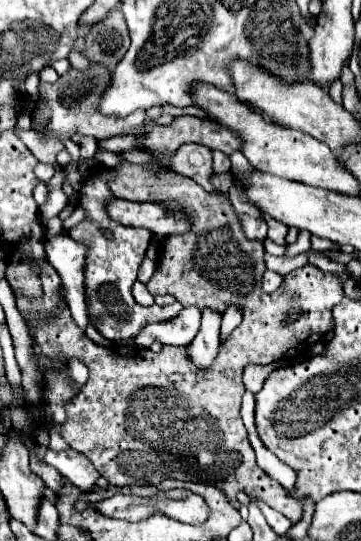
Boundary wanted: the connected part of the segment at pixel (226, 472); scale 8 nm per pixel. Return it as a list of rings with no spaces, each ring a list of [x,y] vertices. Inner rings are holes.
[[[123,163],[123,165],[115,167],[115,177],[111,179],[109,187],[111,187],[111,191],[113,191],[117,197],[127,199],[127,201],[163,201],[163,203],[169,203],[169,207],[183,207],[185,213],[191,215],[191,219],[193,219],[193,229],[191,229],[189,233],[185,233],[185,235],[169,235],[169,237],[165,239],[165,243],[161,243],[161,247],[159,247],[159,253],[161,253],[161,255],[159,255],[159,267],[157,267],[155,275],[149,279],[149,283],[147,283],[149,291],[151,291],[153,295],[169,293],[169,295],[177,297],[177,301],[179,301],[183,307],[189,307],[189,305],[195,305],[195,307],[199,307],[199,309],[209,307],[209,309],[215,309],[215,311],[221,311],[221,313],[223,313],[229,305],[243,305],[243,321],[241,321],[241,325],[219,345],[217,359],[213,361],[213,367],[209,367],[209,371],[201,371],[201,369],[193,367],[193,363],[189,363],[187,347],[163,347],[161,353],[153,353],[151,349],[137,347],[137,345],[131,345],[131,347],[101,347],[101,345],[95,345],[95,343],[73,323],[73,319],[71,319],[71,315],[69,315],[69,309],[67,309],[67,305],[61,301],[61,295],[59,295],[61,279],[59,279],[57,271],[55,271],[49,263],[45,263],[45,265],[41,267],[41,285],[43,285],[45,297],[43,297],[43,299],[33,299],[33,301],[23,303],[23,305],[17,305],[17,307],[19,307],[19,311],[21,311],[23,317],[33,315],[33,313],[31,313],[33,309],[45,313],[45,321],[41,321],[41,323],[39,323],[37,327],[33,327],[33,331],[31,331],[33,337],[35,337],[35,341],[37,341],[37,345],[41,347],[41,355],[45,355],[47,359],[53,359],[53,361],[61,361],[61,359],[79,359],[79,361],[83,361],[89,369],[89,377],[87,383],[85,383],[85,387],[83,387],[71,401],[65,403],[67,421],[59,427],[61,437],[69,443],[71,449],[83,453],[83,455],[95,465],[95,469],[99,469],[99,475],[103,475],[103,477],[109,481],[109,485],[117,485],[117,487],[125,487],[125,485],[157,485],[157,483],[163,481],[165,477],[173,477],[173,479],[181,479],[181,481],[207,481],[207,479],[211,477],[211,481],[219,481],[219,483],[223,485],[223,491],[227,491],[227,497],[231,499],[231,503],[237,505],[237,501],[235,501],[235,493],[237,493],[237,491],[245,491],[245,493],[257,495],[257,497],[263,499],[269,507],[273,507],[275,511],[283,513],[283,515],[295,525],[295,523],[301,519],[301,515],[303,515],[303,503],[297,501],[297,499],[293,499],[293,497],[287,497],[285,489],[283,489],[277,481],[273,481],[267,473],[263,473],[263,471],[257,467],[257,463],[255,463],[255,453],[253,453],[253,447],[251,447],[251,443],[249,443],[249,439],[247,439],[247,429],[245,429],[245,425],[243,425],[243,419],[241,419],[241,415],[239,415],[241,397],[243,397],[243,393],[245,393],[245,387],[243,387],[243,381],[241,381],[241,373],[243,373],[243,369],[245,369],[247,365],[251,365],[251,363],[275,363],[275,361],[283,361],[283,359],[295,359],[297,355],[307,353],[317,341],[321,341],[323,335],[333,327],[331,309],[333,309],[333,305],[337,305],[337,303],[344,298],[343,283],[341,283],[333,273],[324,273],[321,269],[317,269],[315,265],[305,265],[305,267],[301,267],[301,269],[291,271],[289,277],[283,279],[279,291],[275,291],[275,293],[271,293],[271,295],[267,295],[267,293],[263,295],[263,291],[261,291],[261,275],[259,275],[259,273],[261,273],[259,269],[265,267],[265,261],[263,261],[263,243],[261,243],[261,241],[249,241],[249,239],[245,239],[245,235],[243,235],[243,231],[241,231],[241,223],[239,223],[239,219],[237,219],[237,215],[235,215],[235,211],[233,211],[229,199],[227,199],[223,193],[219,193],[219,191],[211,191],[211,193],[209,193],[209,191],[205,191],[201,185],[197,185],[195,181],[191,181],[189,177],[177,175],[177,173],[173,173],[173,171],[155,171],[155,169],[151,169],[151,167],[133,165],[133,163]],[[315,269],[317,269],[317,285],[307,285],[307,277],[311,277],[311,275],[315,273]]]

